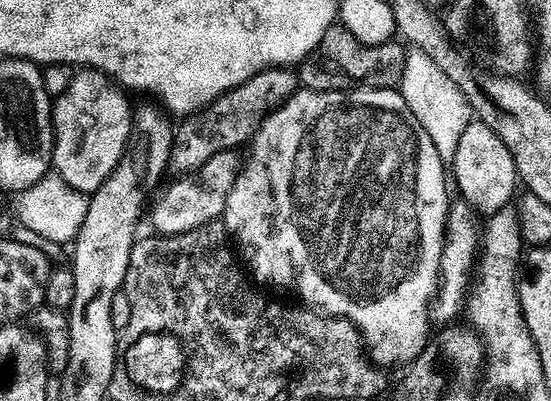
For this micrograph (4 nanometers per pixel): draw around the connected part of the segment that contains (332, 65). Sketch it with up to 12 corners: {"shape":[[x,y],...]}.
{"shape":[[342,26],[298,65],[315,92],[396,88],[403,43],[363,44]]}

